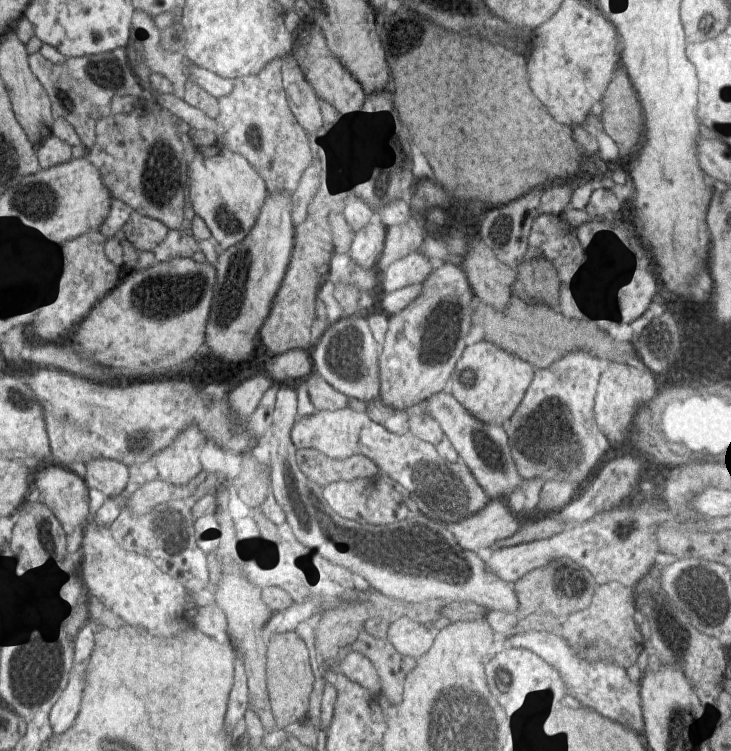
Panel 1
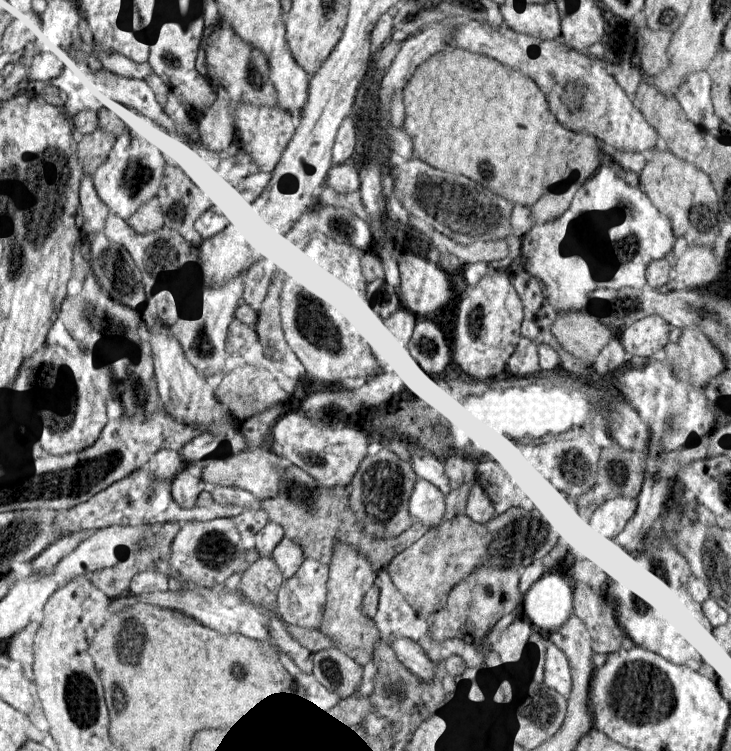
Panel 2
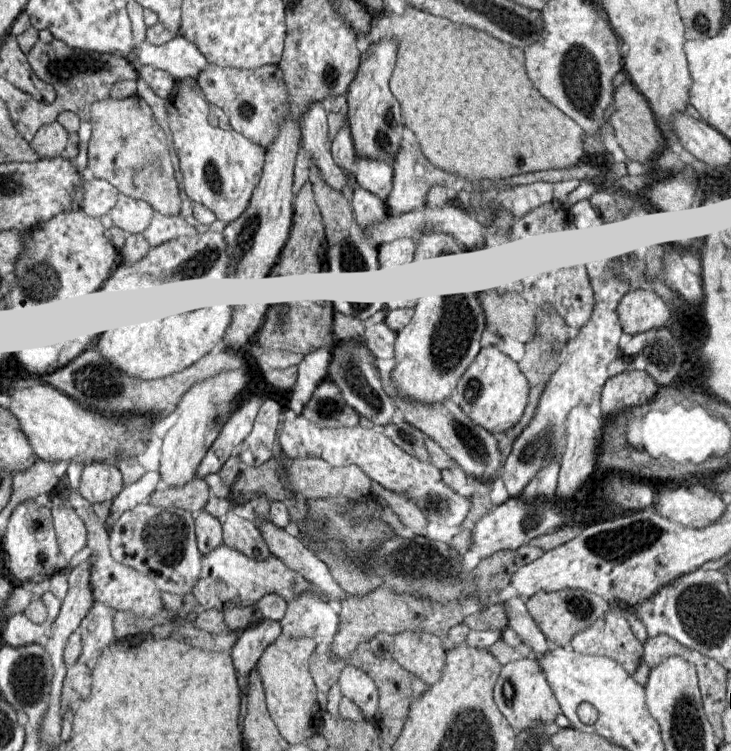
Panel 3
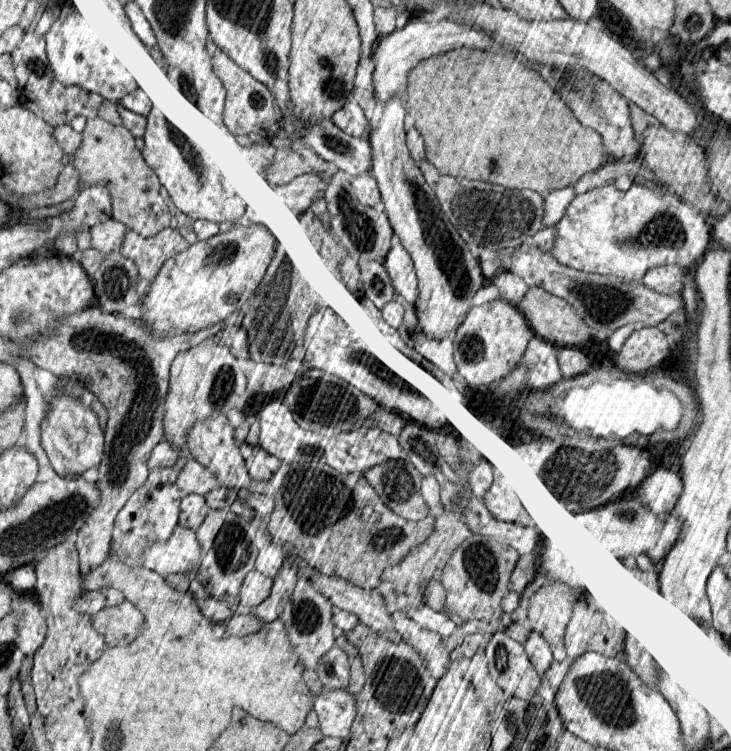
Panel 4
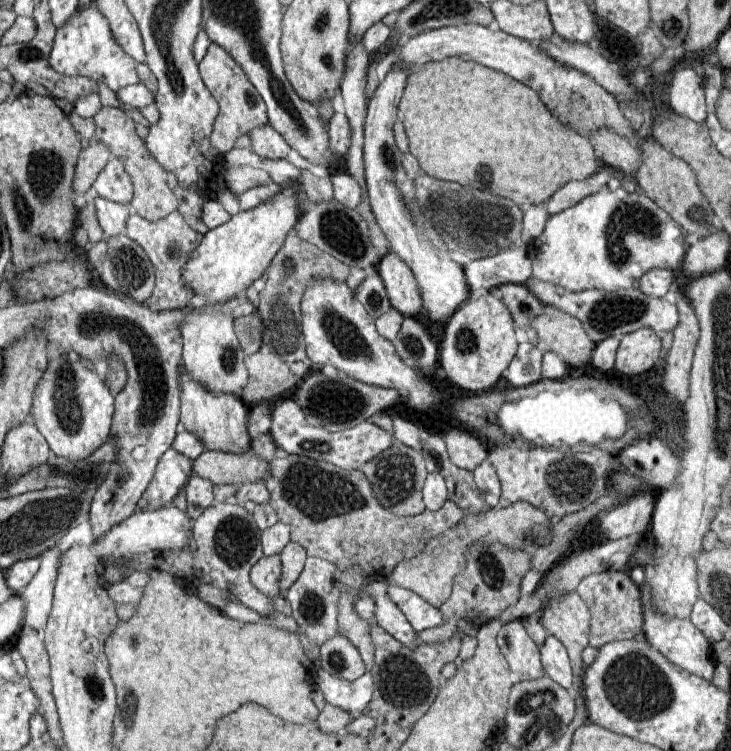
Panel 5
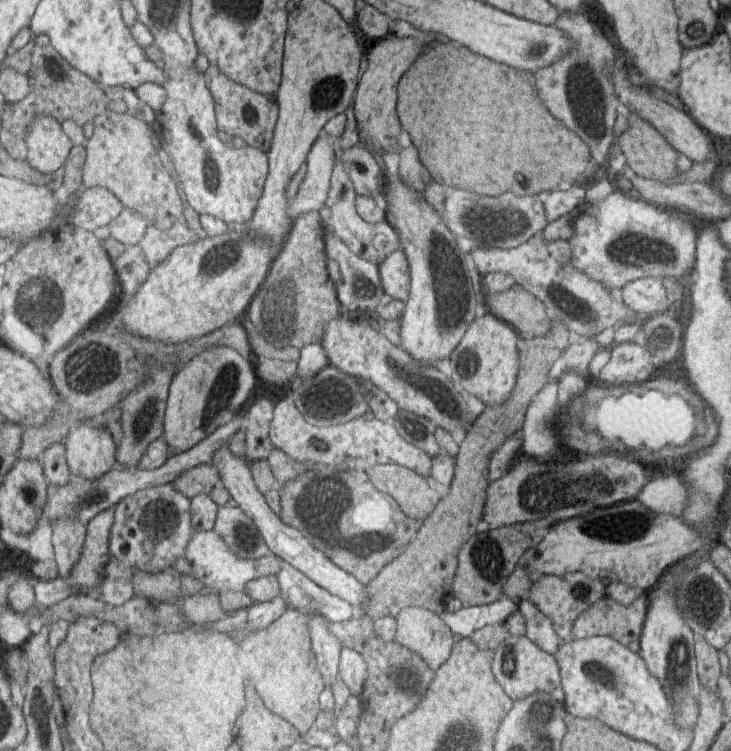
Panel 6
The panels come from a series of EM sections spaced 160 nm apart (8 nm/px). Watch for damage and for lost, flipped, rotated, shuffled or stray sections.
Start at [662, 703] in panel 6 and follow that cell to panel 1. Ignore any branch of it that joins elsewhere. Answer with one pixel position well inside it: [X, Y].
[601, 686]

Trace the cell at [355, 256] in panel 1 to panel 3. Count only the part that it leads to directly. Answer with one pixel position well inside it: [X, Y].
[369, 209]

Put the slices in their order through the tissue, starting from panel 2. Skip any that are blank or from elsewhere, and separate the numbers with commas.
2, 5, 4, 6, 3, 1

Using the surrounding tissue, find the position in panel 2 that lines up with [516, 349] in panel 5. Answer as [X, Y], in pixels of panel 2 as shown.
[521, 343]

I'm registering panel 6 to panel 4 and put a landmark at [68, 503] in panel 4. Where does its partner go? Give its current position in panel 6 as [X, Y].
[77, 495]

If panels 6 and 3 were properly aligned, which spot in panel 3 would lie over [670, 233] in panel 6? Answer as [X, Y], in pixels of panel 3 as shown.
[673, 247]

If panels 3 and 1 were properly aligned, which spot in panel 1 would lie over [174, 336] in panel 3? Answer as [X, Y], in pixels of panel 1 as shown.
[171, 322]

